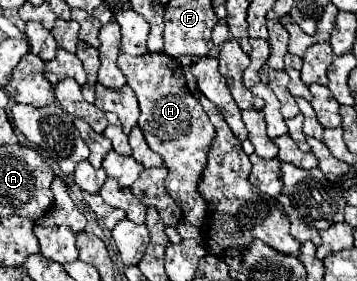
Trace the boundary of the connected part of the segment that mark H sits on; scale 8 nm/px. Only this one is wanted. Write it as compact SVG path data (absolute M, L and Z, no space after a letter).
M121 53L117 61L119 69L127 77L127 85L135 91L141 105L139 127L149 147L159 153L169 167L165 189L181 207L185 221L199 227L205 219L205 201L197 191L197 181L207 163L207 149L215 137L213 125L207 119L207 113L203 111L199 99L195 99L187 89L185 75L177 59L171 59L165 53L147 53L141 57Z

